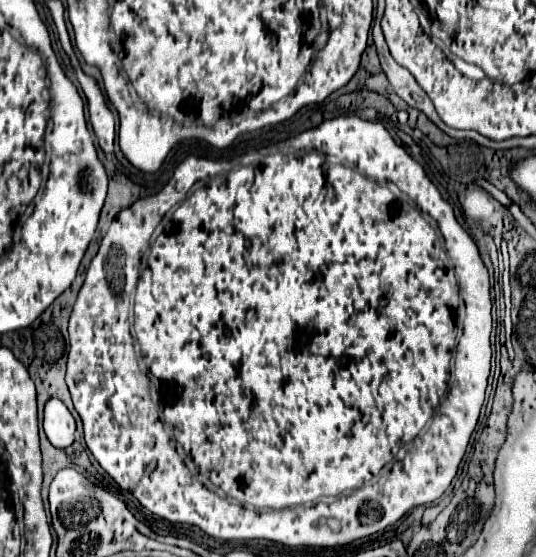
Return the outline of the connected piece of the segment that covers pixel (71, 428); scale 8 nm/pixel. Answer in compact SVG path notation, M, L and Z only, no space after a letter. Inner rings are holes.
M51 397L45 403L43 409L43 429L47 439L59 447L65 449L73 443L73 435L75 435L75 419L69 413L69 409L65 407L65 403L57 397Z

